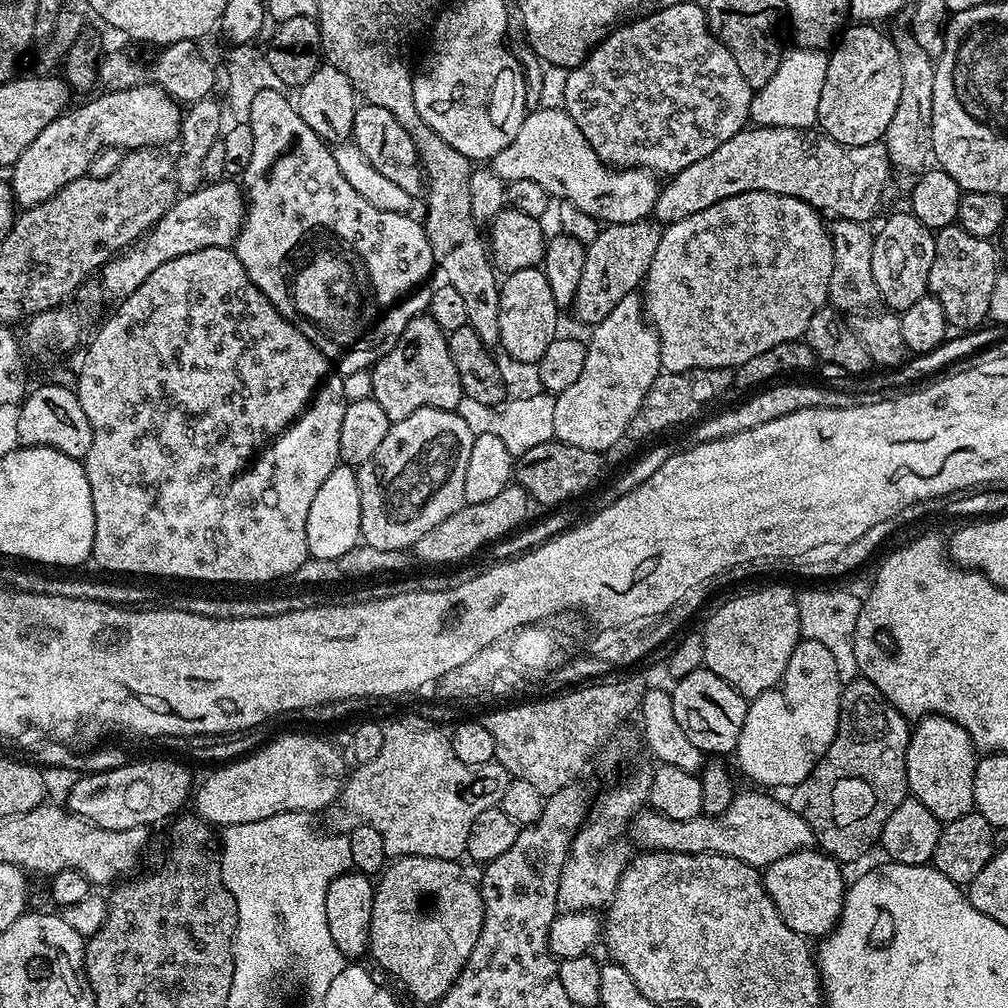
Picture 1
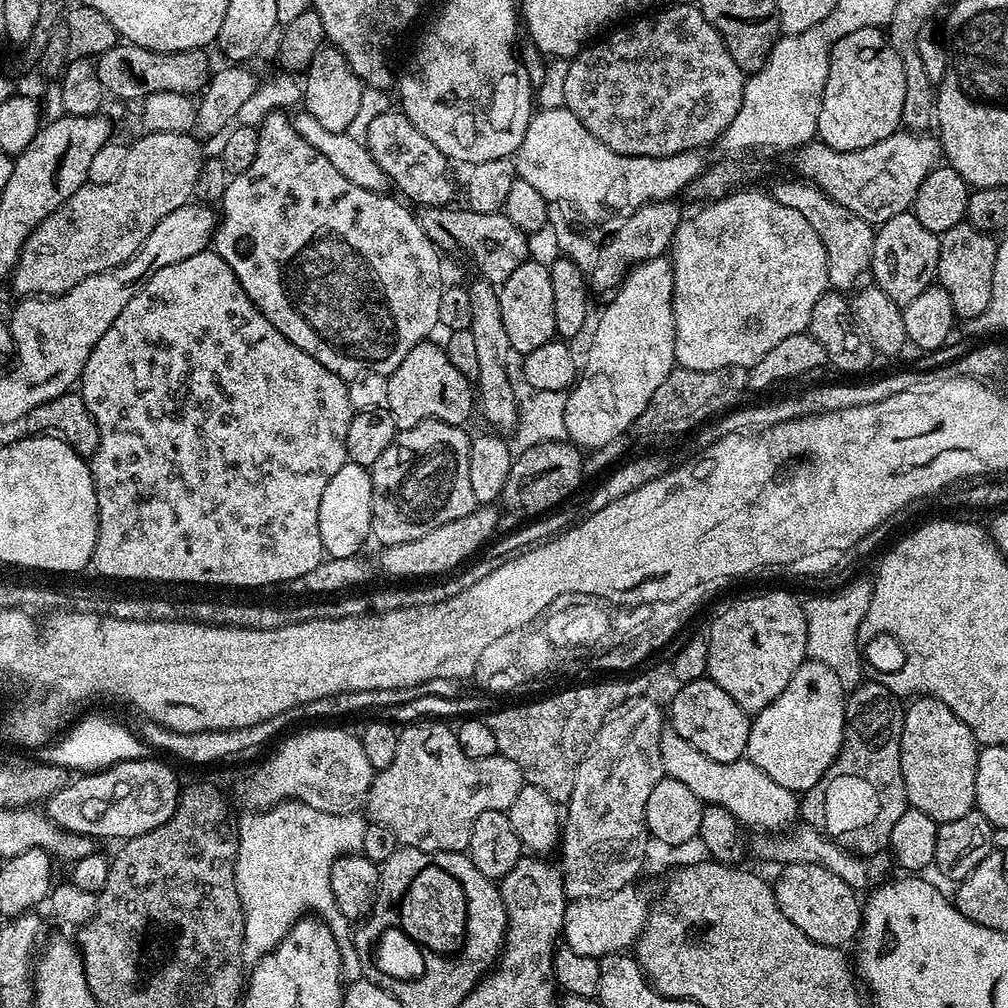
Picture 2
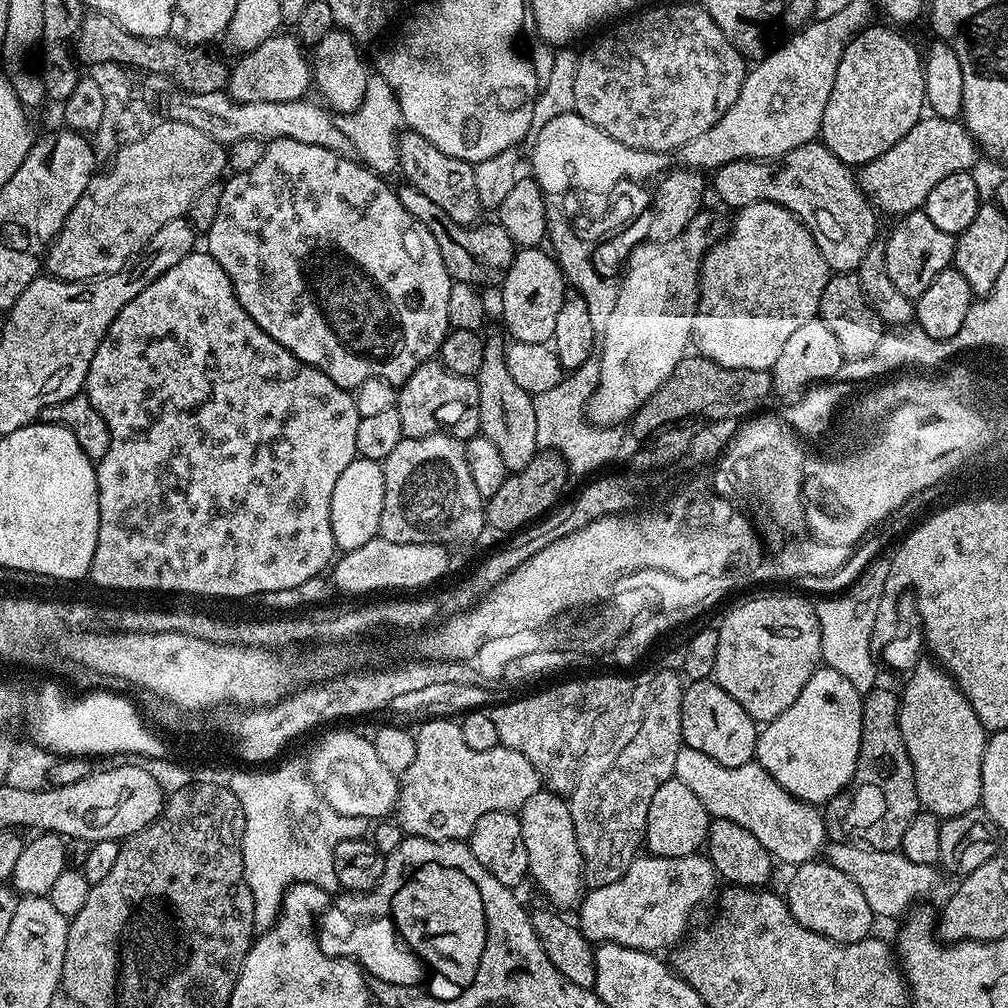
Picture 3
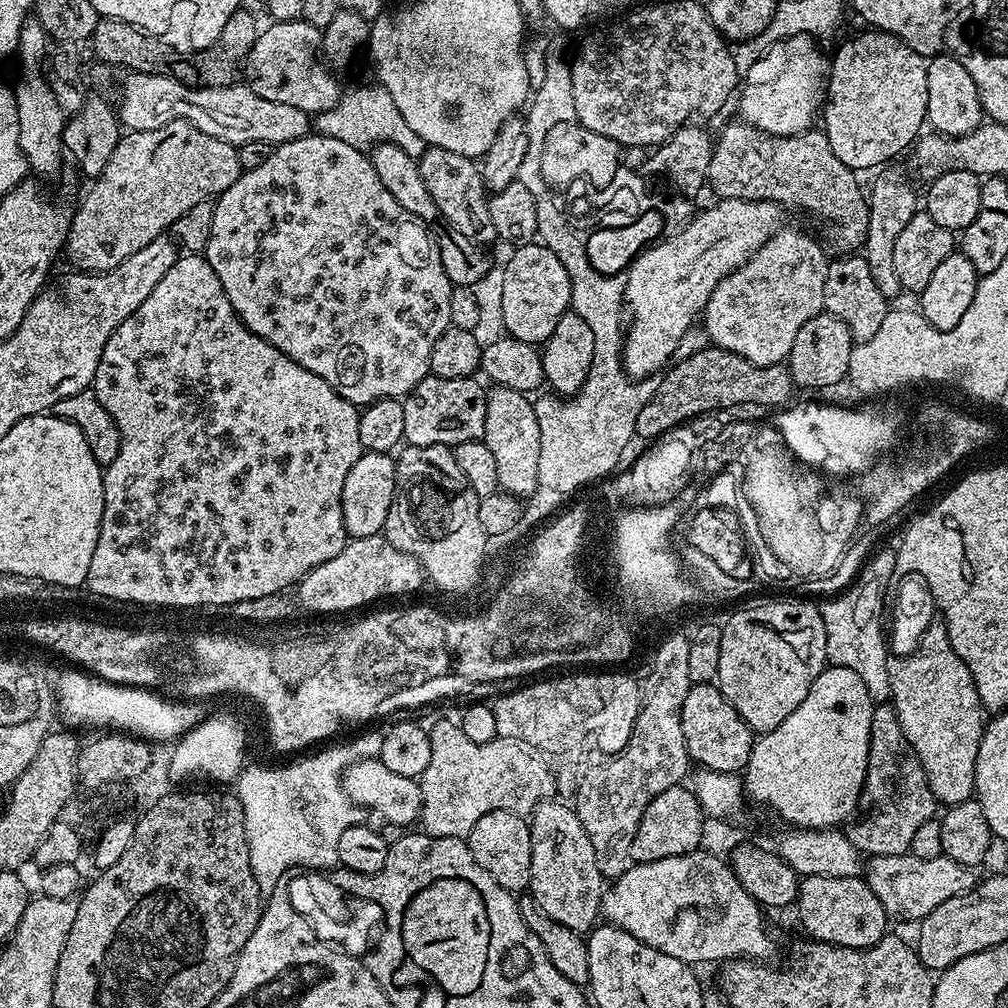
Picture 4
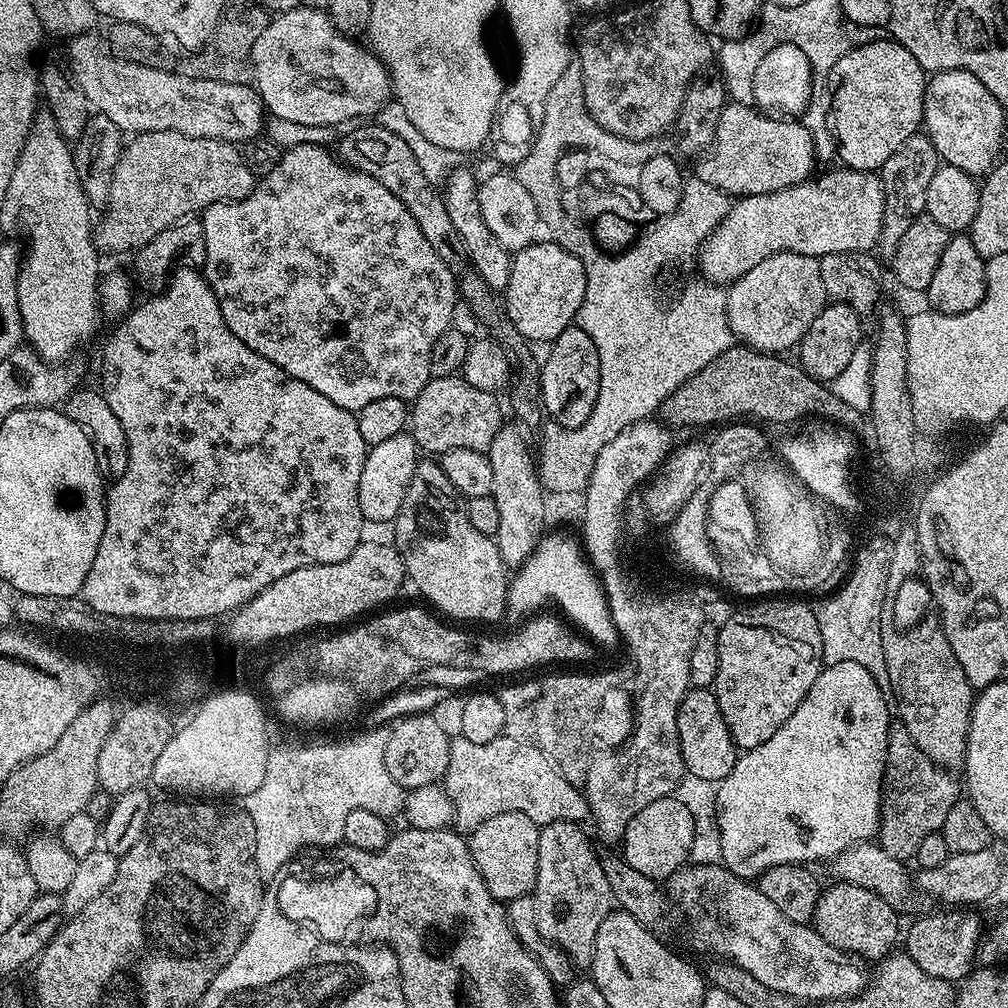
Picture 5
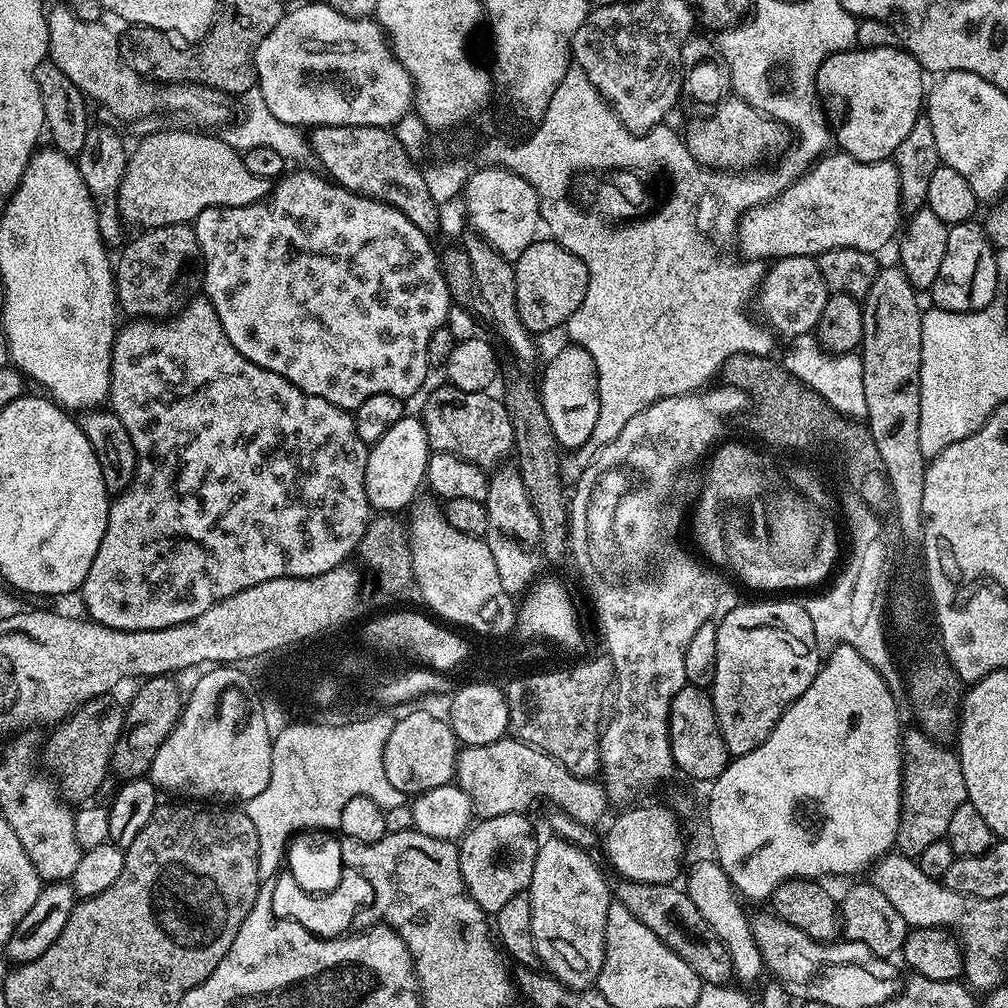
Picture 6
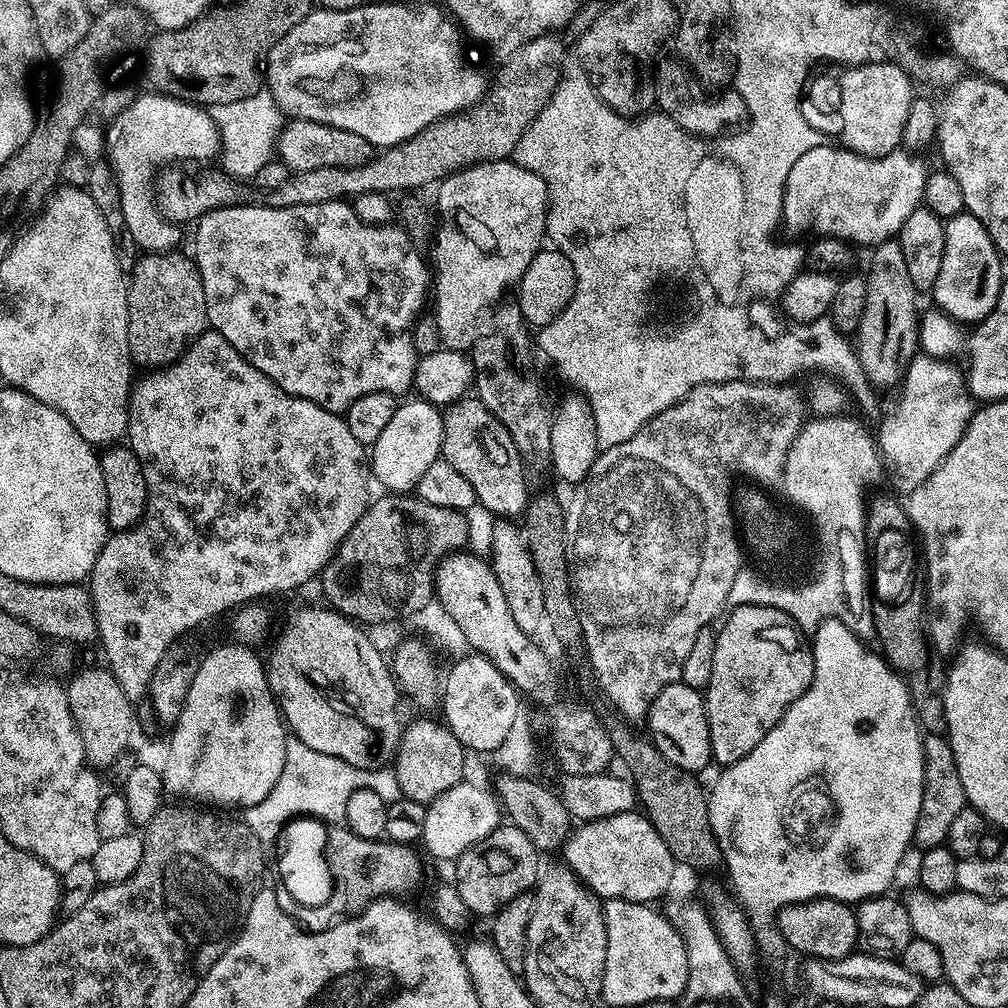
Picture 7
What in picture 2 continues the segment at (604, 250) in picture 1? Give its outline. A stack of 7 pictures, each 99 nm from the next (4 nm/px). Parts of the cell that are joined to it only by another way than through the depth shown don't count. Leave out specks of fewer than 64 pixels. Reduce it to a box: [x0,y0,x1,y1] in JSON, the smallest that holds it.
[588,200,684,301]

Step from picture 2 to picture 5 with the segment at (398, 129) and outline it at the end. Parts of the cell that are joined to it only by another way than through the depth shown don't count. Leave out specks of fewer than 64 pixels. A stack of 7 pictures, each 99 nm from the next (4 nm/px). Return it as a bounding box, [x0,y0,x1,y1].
[442,167,512,290]

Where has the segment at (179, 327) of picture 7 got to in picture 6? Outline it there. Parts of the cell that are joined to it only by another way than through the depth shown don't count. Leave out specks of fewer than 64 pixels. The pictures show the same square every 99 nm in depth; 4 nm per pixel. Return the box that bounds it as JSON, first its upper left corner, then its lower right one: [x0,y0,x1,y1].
[114,223,204,322]

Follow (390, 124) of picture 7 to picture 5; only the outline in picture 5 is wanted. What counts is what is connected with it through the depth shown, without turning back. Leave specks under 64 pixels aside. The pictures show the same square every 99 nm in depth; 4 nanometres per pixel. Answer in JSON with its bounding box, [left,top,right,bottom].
[250,6,392,126]

